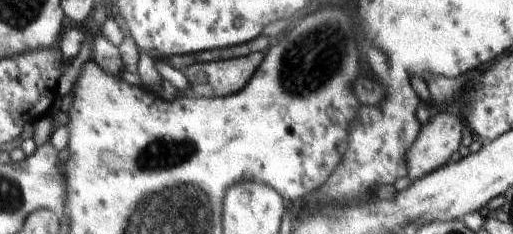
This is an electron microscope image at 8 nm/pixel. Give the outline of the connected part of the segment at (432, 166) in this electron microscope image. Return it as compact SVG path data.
M457 103L445 112L433 116L430 122L423 124L423 130L415 142L415 150L411 149L409 162L410 180L418 180L442 169L449 162L451 154L459 148L463 138L463 124L457 116Z

